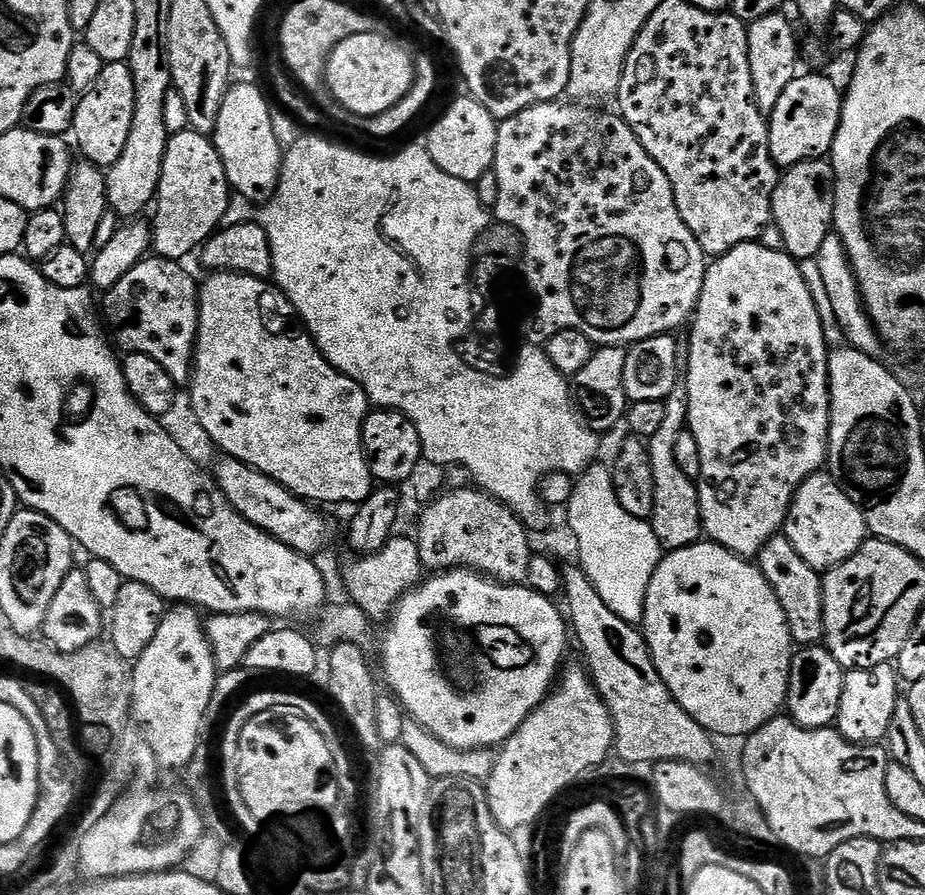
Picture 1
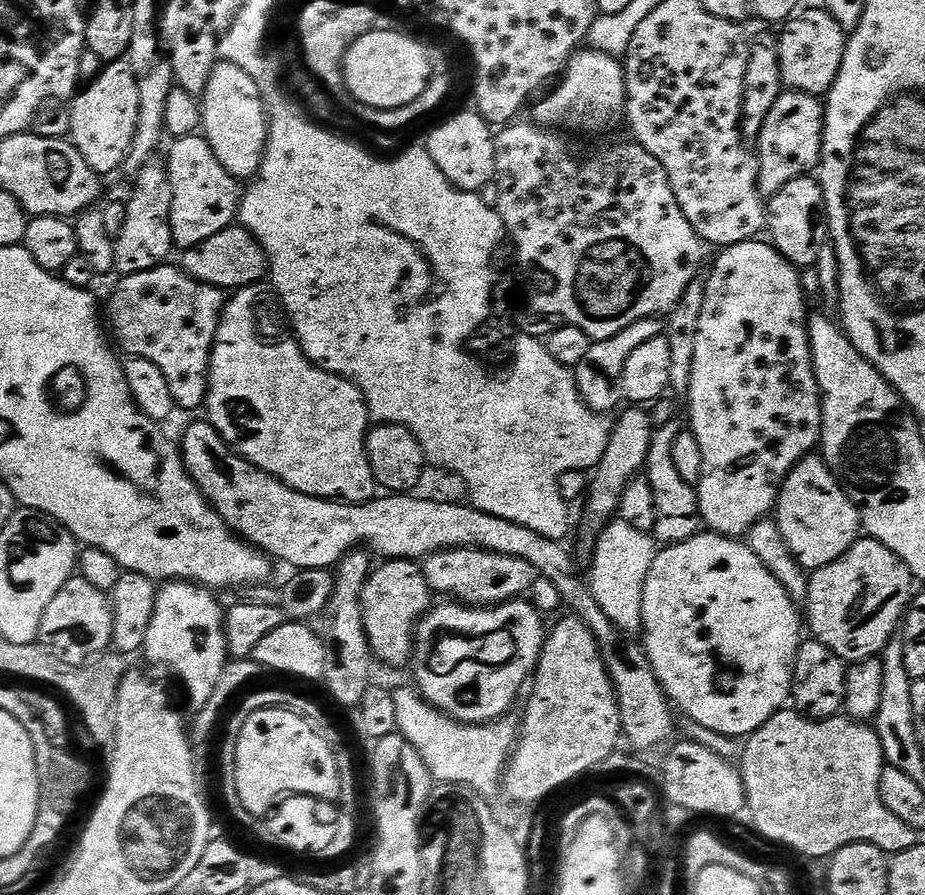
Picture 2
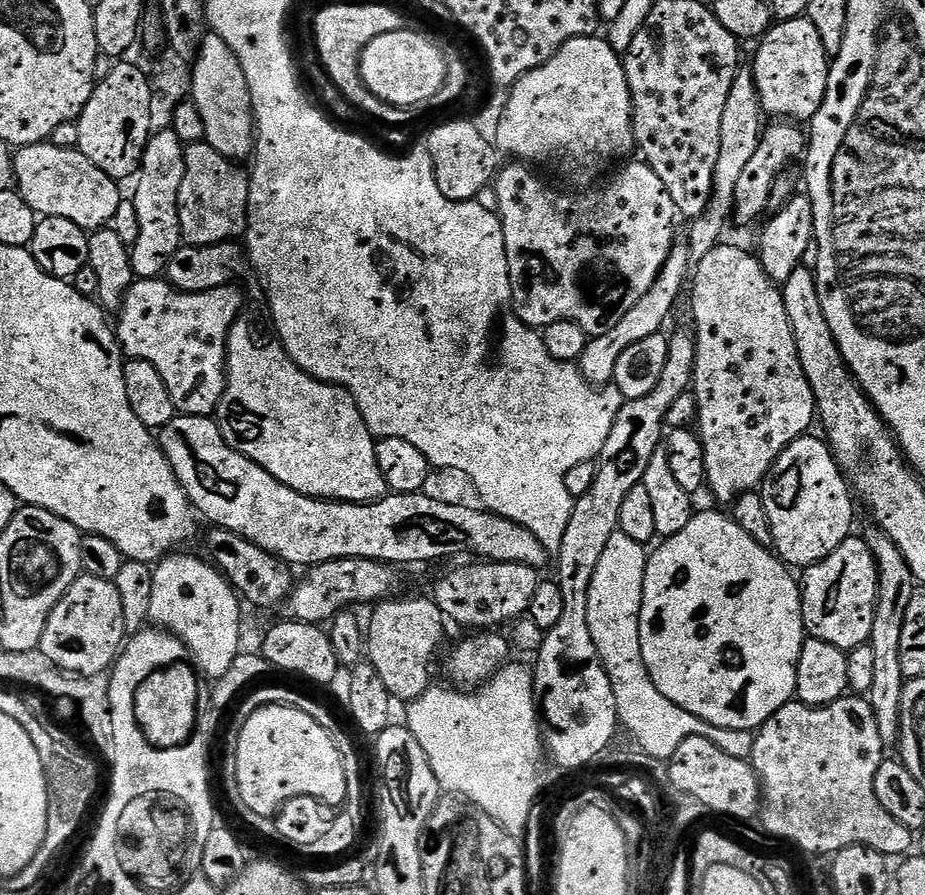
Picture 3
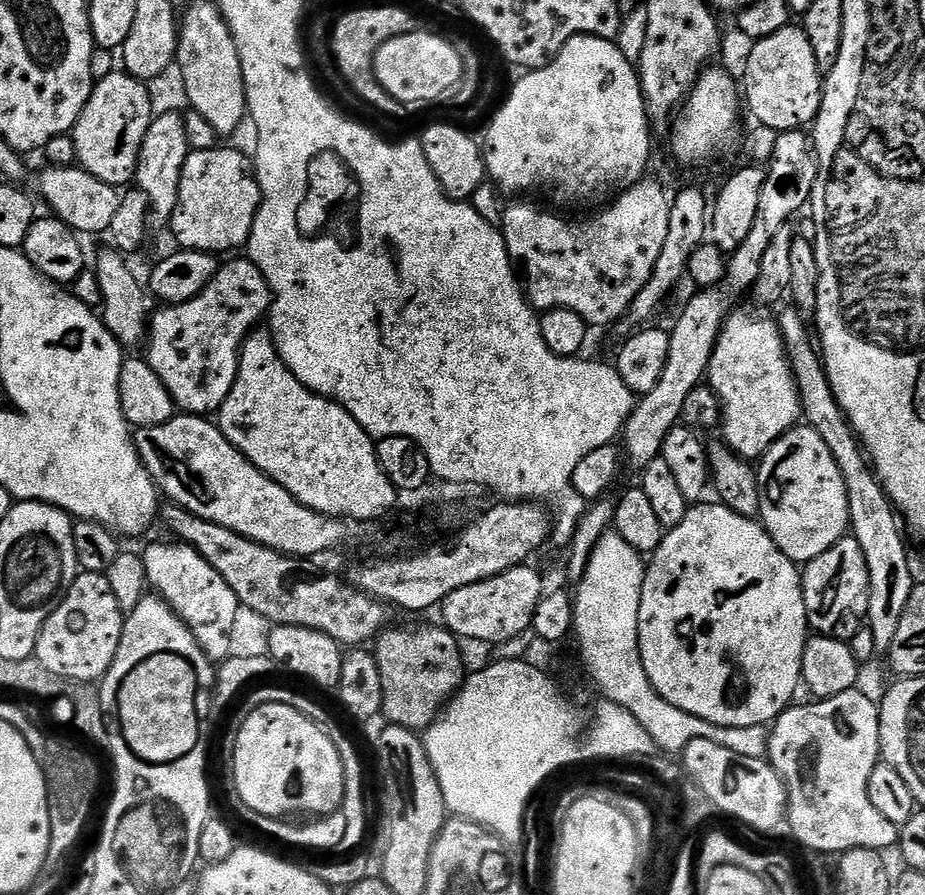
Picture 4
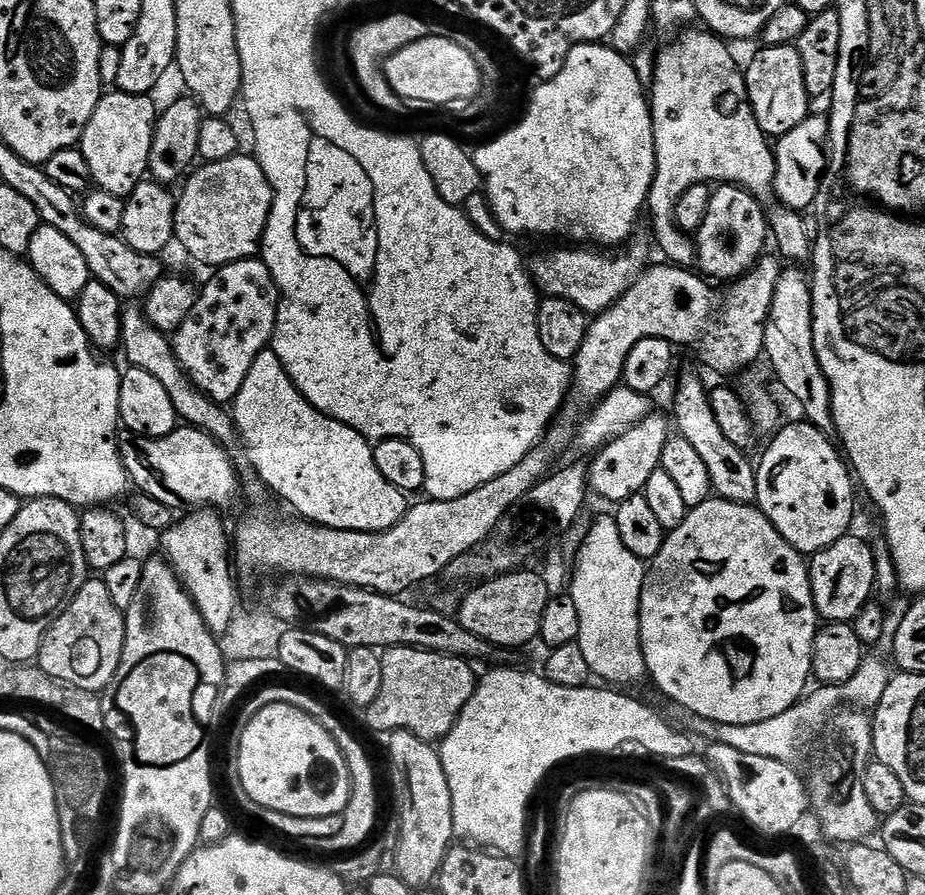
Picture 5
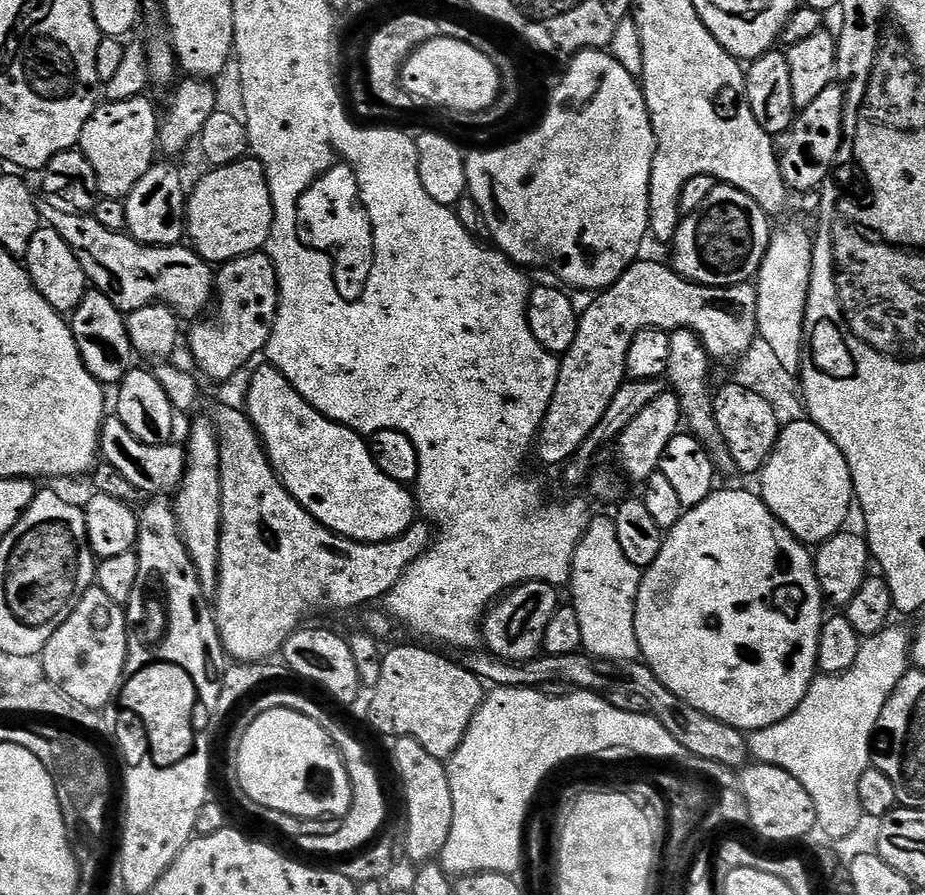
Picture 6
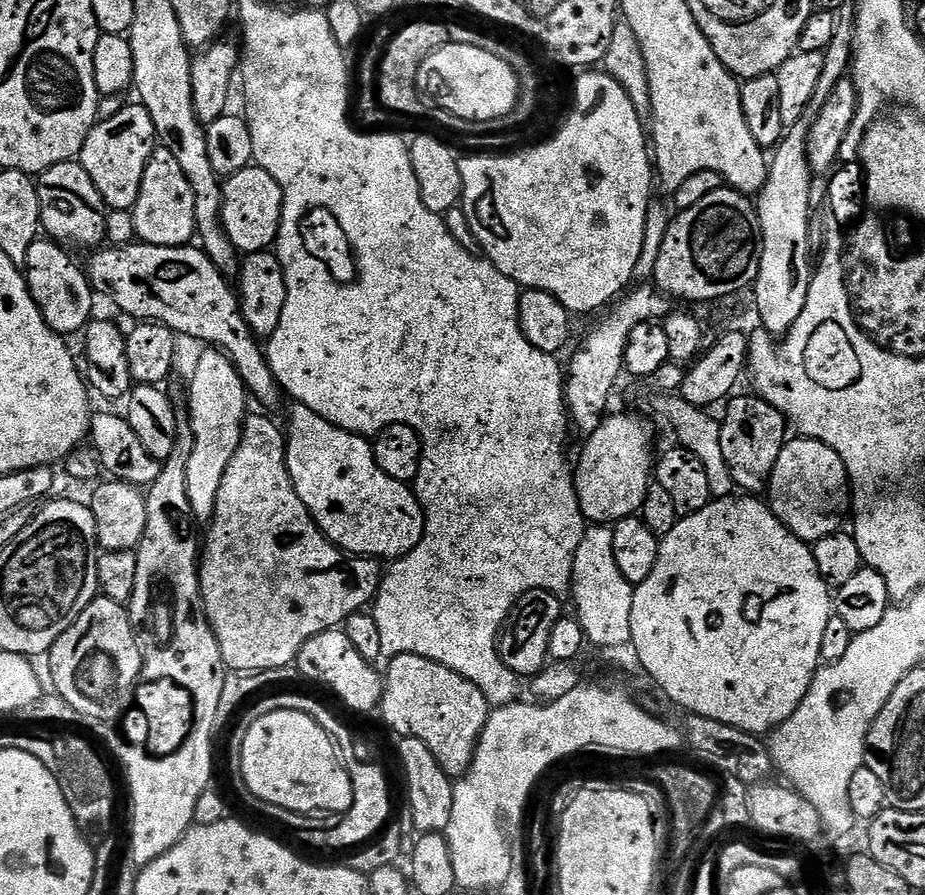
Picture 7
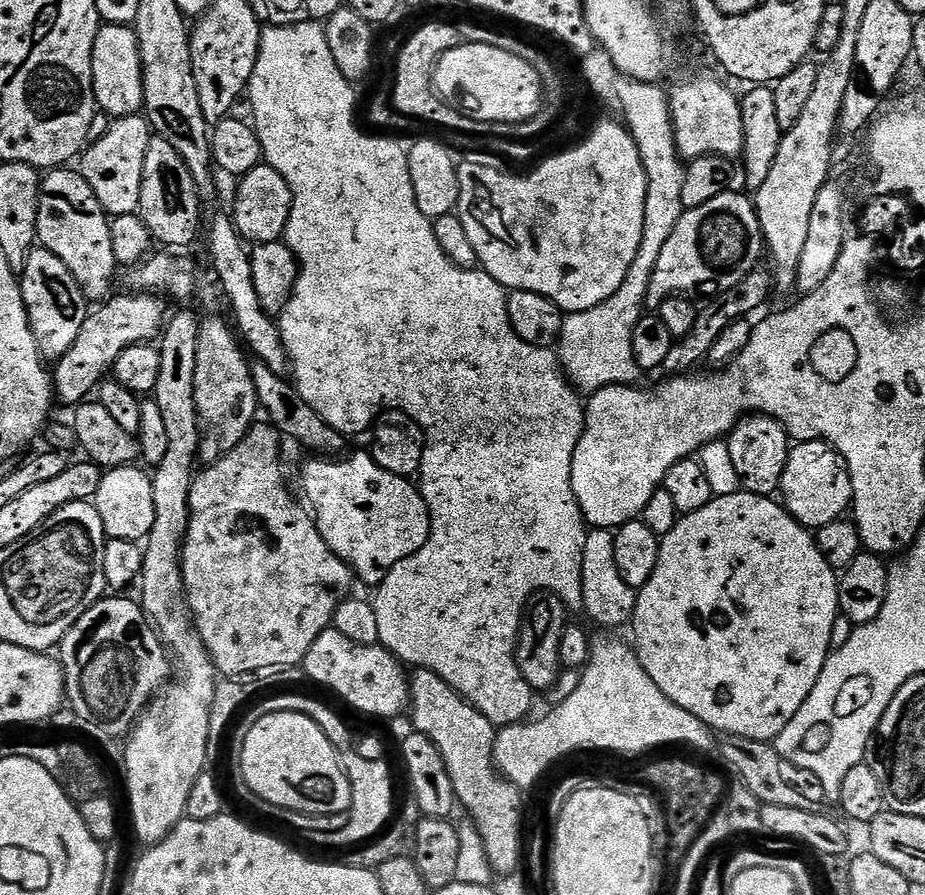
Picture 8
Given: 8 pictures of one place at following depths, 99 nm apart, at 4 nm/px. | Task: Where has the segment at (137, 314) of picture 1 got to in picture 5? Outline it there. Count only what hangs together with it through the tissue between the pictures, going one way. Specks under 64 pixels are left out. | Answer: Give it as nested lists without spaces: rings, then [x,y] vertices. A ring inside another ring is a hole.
[[[260,258],[224,264],[211,275],[208,285],[199,289],[186,322],[182,322],[180,329],[171,337],[171,342],[177,362],[192,379],[194,387],[199,392],[205,392],[216,403],[228,406],[235,400],[238,390],[242,390],[242,382],[250,374],[254,358],[258,358],[258,354],[272,343],[276,315],[280,309],[280,292],[276,289],[270,270]]]

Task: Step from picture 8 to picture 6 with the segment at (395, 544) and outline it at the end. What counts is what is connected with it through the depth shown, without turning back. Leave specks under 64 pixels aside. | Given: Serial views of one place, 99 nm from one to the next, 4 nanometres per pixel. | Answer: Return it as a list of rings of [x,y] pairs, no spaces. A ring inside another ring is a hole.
[[[263,367],[252,376],[246,411],[248,419],[264,441],[264,451],[285,490],[319,524],[337,536],[345,536],[357,544],[385,544],[388,540],[399,540],[400,535],[418,520],[418,505],[413,493],[405,485],[394,482],[394,478],[386,478],[386,474],[378,470],[369,441],[361,433],[323,416],[317,408],[300,397],[298,390],[294,390],[292,383],[277,368]]]

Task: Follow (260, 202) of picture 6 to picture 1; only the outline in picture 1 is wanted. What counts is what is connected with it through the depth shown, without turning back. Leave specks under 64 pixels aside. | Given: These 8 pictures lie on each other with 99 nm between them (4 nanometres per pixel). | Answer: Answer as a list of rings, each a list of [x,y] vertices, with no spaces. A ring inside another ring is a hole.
[[[173,132],[169,135],[166,154],[162,162],[160,175],[160,189],[156,192],[154,209],[156,217],[151,217],[152,247],[155,255],[164,257],[165,260],[183,261],[183,256],[188,256],[197,251],[204,241],[225,223],[230,212],[230,189],[226,170],[222,158],[218,154],[215,143],[201,132]]]

